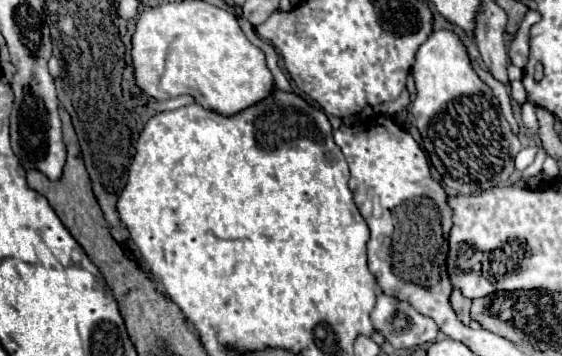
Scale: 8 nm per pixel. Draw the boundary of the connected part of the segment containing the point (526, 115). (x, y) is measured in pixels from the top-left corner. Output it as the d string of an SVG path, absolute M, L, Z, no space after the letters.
M524 102L522 104L522 120L528 128L530 134L534 134L538 130L538 124L536 124L536 106L532 102Z

